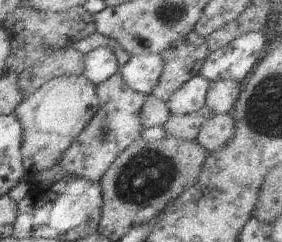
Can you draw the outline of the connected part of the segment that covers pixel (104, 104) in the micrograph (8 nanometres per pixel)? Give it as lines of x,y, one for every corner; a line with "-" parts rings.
119,73
97,85
96,90
99,107
88,126
74,139
56,166
36,174
31,181
44,184
46,189
59,181
74,180
74,178
86,178
86,180
100,183
116,157
120,156
120,152
124,152
125,148
141,138
145,127
140,122
140,110
144,106
145,95
128,88
128,84
122,80

